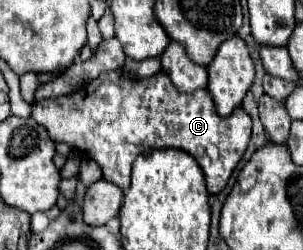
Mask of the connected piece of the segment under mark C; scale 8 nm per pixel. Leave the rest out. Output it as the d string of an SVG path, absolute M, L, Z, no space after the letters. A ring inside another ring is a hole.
M121 70L103 72L81 92L35 102L33 118L47 128L53 142L65 142L93 158L101 166L103 178L117 184L121 190L129 188L131 166L139 154L177 148L199 162L207 178L209 194L219 194L241 162L251 138L251 118L243 108L221 118L207 90L183 94L163 72L143 80L129 78ZM209 146L217 148L217 156L209 156Z

